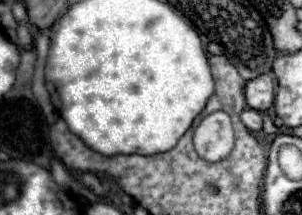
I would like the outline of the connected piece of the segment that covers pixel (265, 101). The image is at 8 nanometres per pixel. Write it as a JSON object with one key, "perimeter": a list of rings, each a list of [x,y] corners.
{"perimeter":[[[260,74],[254,80],[246,82],[246,100],[254,110],[268,110],[274,102],[274,76]]]}

